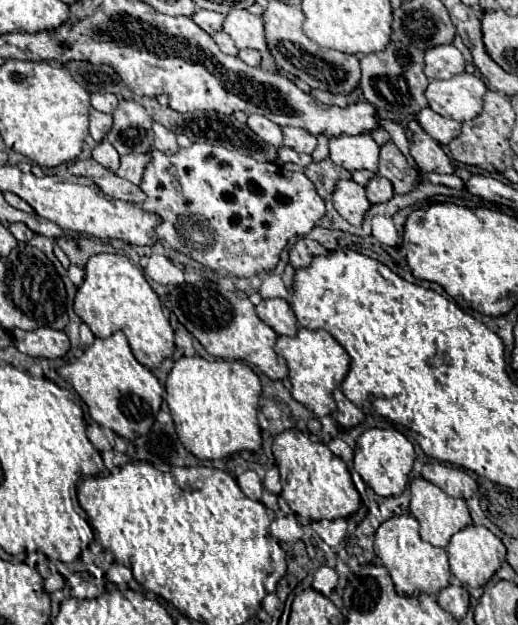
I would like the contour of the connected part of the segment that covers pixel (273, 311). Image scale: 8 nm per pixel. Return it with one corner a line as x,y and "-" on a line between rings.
262,299
262,303
256,307
258,317
268,323
278,335
294,337
298,331
298,323
294,317
292,307
284,299

